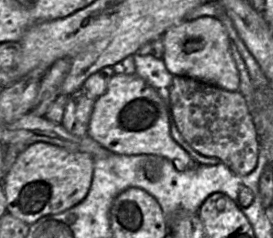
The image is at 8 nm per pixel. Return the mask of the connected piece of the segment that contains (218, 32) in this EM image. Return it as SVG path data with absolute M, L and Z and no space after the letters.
M214 17L183 20L162 36L163 60L174 76L187 77L227 91L238 91L239 72L232 57L230 39L223 23Z

